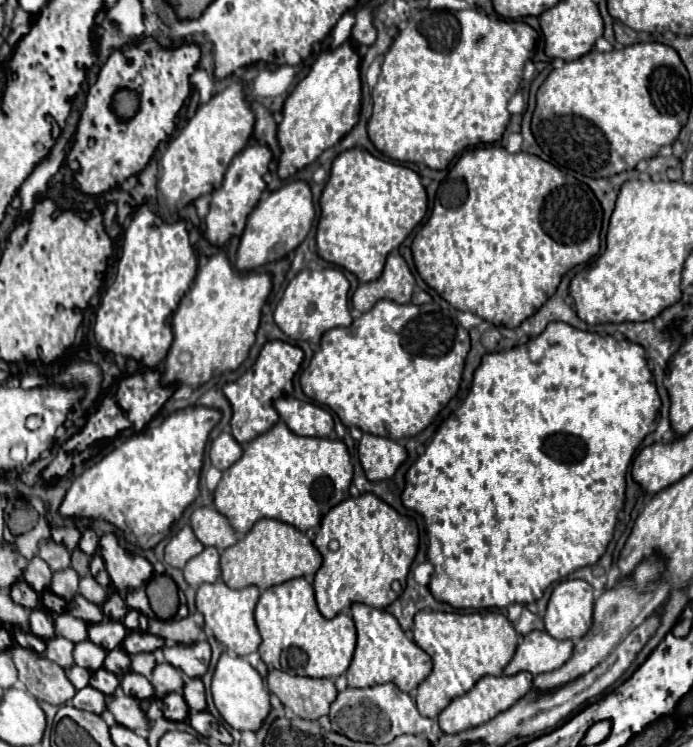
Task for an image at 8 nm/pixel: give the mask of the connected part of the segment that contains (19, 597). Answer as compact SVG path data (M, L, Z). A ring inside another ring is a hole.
M18 581L12 585L10 589L10 597L20 605L20 607L26 607L30 611L38 609L40 607L40 595L24 581Z

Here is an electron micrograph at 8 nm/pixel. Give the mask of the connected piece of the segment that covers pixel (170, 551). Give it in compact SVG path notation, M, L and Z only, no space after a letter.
M186 525L170 539L170 543L164 549L164 561L176 569L182 569L192 557L196 557L204 545L196 539L192 529Z

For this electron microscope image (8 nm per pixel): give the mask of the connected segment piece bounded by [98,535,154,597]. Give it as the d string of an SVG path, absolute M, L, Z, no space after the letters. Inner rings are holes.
M104 535L100 539L98 555L102 555L106 571L110 575L112 587L124 597L126 593L146 585L146 579L154 575L152 565L140 557L140 555L130 555L126 553L114 535Z

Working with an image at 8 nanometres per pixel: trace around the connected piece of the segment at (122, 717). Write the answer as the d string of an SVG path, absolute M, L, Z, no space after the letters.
M120 689L108 699L108 711L114 715L114 719L120 725L124 725L132 731L136 731L136 729L148 731L150 729L148 715L146 715L146 711L142 711L140 701L134 699L134 697L124 695Z

